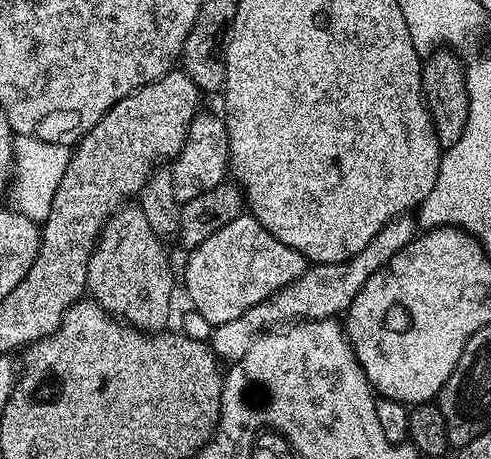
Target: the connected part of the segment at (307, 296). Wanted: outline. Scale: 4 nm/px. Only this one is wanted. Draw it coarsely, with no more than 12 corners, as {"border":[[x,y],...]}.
{"border":[[394,217],[354,257],[311,264],[240,319],[213,326],[210,350],[240,360],[263,327],[337,318],[416,236]]}

